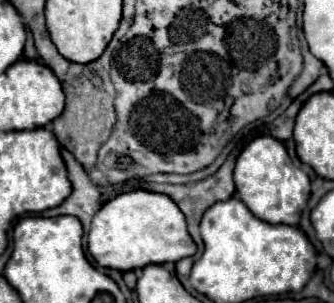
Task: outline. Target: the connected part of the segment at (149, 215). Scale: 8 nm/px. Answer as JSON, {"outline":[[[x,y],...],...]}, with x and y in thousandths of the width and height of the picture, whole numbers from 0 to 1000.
{"outline":[[[428,624],[362,637],[284,703],[260,822],[290,875],[356,894],[422,888],[446,868],[530,868],[590,828],[560,762],[560,729],[548,723],[536,683],[524,683],[524,663],[488,637]]]}

